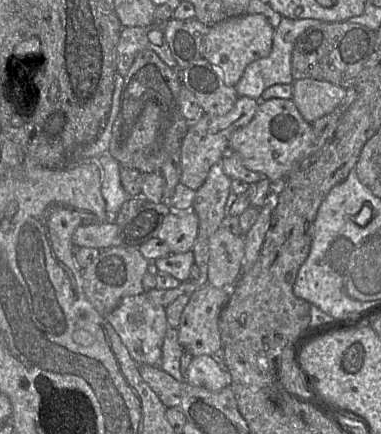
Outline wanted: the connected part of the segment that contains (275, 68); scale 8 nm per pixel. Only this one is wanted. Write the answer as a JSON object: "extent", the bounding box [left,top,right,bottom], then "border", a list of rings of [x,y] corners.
{"extent":[234,17,334,100],"border":[[[282,17],[277,28],[274,30],[272,48],[268,56],[254,60],[248,64],[238,81],[234,86],[239,97],[250,97],[256,100],[261,100],[262,93],[269,87],[275,84],[293,84],[294,79],[291,73],[291,58],[292,51],[295,45],[296,39],[309,27],[318,25],[320,23],[334,23],[334,22],[322,22],[318,19],[290,19],[287,17]]]}

